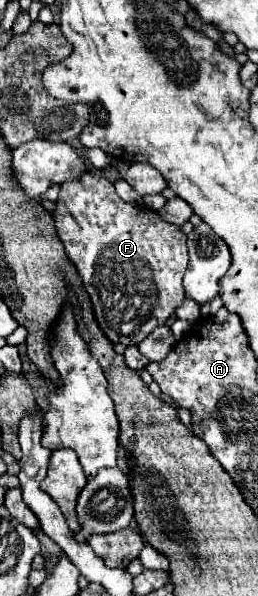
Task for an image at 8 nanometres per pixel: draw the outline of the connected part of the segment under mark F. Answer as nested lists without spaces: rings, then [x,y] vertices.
[[[90,169],[60,185],[60,195],[56,199],[52,217],[66,255],[76,265],[84,289],[90,295],[94,317],[112,343],[122,343],[126,347],[138,345],[154,327],[164,325],[166,319],[174,315],[176,307],[186,297],[182,277],[188,265],[186,235],[176,225],[166,223],[156,211],[144,205],[126,203],[116,195],[114,185],[108,179],[96,175]]]

